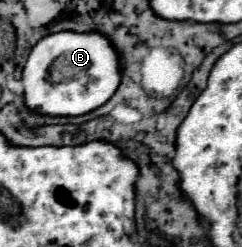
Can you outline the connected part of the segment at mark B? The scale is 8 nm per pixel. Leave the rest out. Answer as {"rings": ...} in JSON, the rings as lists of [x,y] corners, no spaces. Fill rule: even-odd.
{"rings":[[[72,31],[54,33],[32,47],[22,71],[22,85],[24,105],[32,113],[52,117],[84,115],[104,105],[118,89],[118,55],[114,55],[114,47],[110,47],[102,35]]]}

